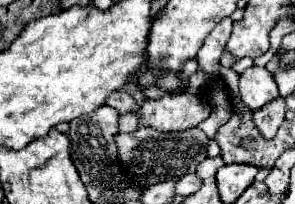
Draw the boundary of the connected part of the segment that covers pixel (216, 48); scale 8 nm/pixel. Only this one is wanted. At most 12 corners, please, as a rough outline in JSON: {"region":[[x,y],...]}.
{"region":[[222,19],[196,55],[210,75],[220,73],[220,55],[232,35],[232,19]]}

